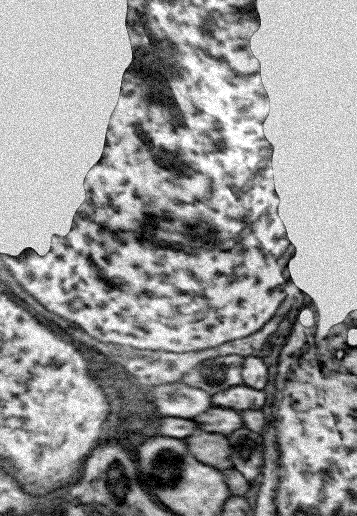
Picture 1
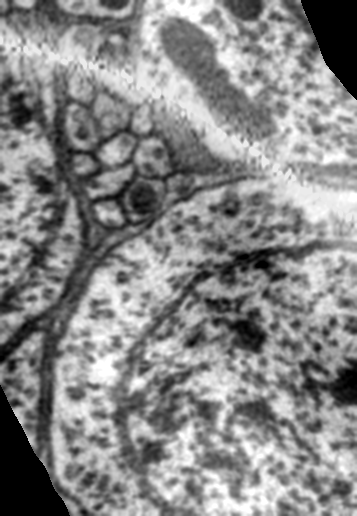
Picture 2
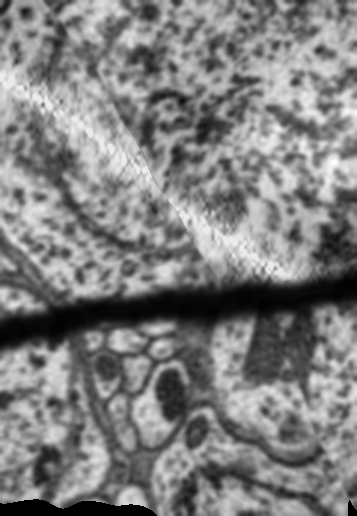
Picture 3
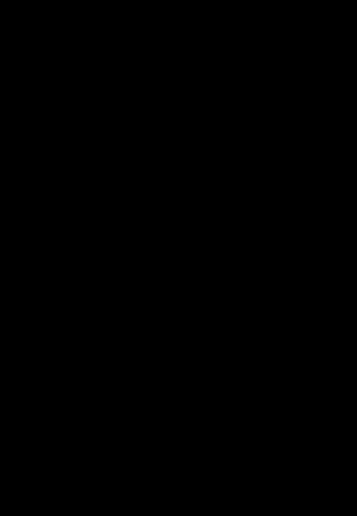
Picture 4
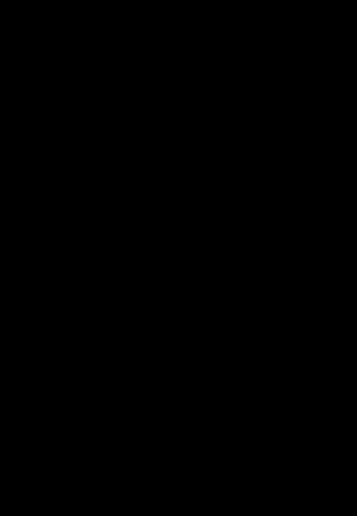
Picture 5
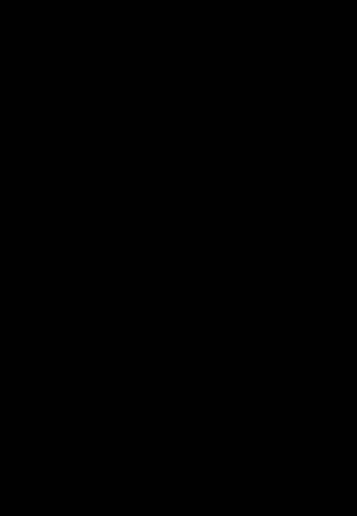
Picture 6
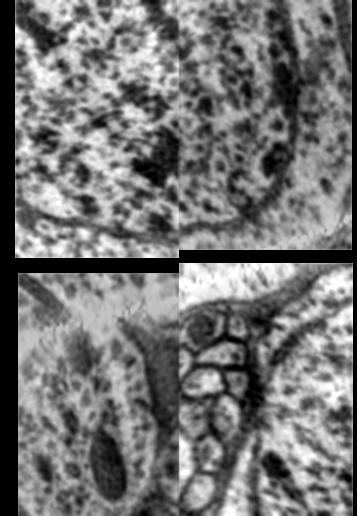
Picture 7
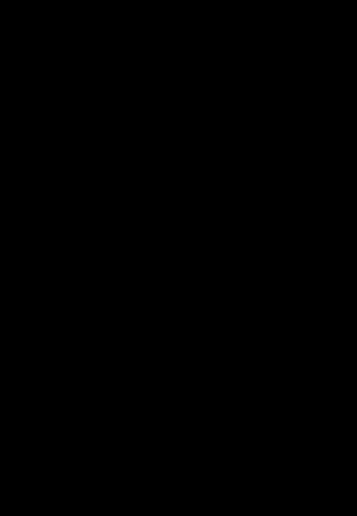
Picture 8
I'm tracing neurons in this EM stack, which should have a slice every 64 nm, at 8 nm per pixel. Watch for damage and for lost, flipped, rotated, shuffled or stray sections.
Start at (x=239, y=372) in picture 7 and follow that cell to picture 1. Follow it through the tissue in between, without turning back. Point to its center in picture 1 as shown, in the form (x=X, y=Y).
(x=255, y=421)

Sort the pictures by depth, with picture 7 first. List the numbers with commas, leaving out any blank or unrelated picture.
7, 2, 3, 1

